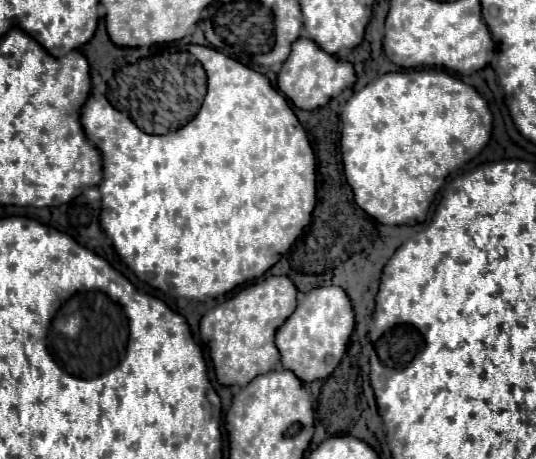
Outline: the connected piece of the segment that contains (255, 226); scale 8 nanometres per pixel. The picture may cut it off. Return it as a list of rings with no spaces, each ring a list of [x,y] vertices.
[[[189,45],[187,49],[197,61],[201,61],[201,65],[207,71],[207,95],[203,99],[203,105],[201,105],[199,113],[187,125],[183,125],[181,129],[177,129],[173,133],[167,133],[167,135],[149,135],[149,133],[141,131],[125,113],[117,111],[103,94],[90,95],[87,103],[81,109],[81,125],[83,125],[89,141],[103,155],[103,181],[99,185],[101,203],[103,203],[103,207],[101,207],[101,227],[111,237],[113,247],[117,249],[117,253],[125,259],[125,263],[133,269],[133,273],[141,281],[149,283],[151,287],[155,287],[155,289],[159,289],[167,295],[171,293],[171,295],[177,295],[177,297],[203,301],[207,297],[225,295],[225,293],[233,291],[235,287],[261,277],[267,269],[271,269],[277,263],[277,259],[301,235],[303,227],[311,219],[311,211],[313,211],[315,201],[317,201],[315,155],[313,155],[313,149],[309,145],[307,133],[301,127],[299,119],[295,117],[293,109],[289,107],[287,99],[271,87],[269,79],[263,73],[257,73],[257,71],[241,65],[239,61],[235,61],[235,59],[231,59],[231,57],[211,49],[211,47]]]

